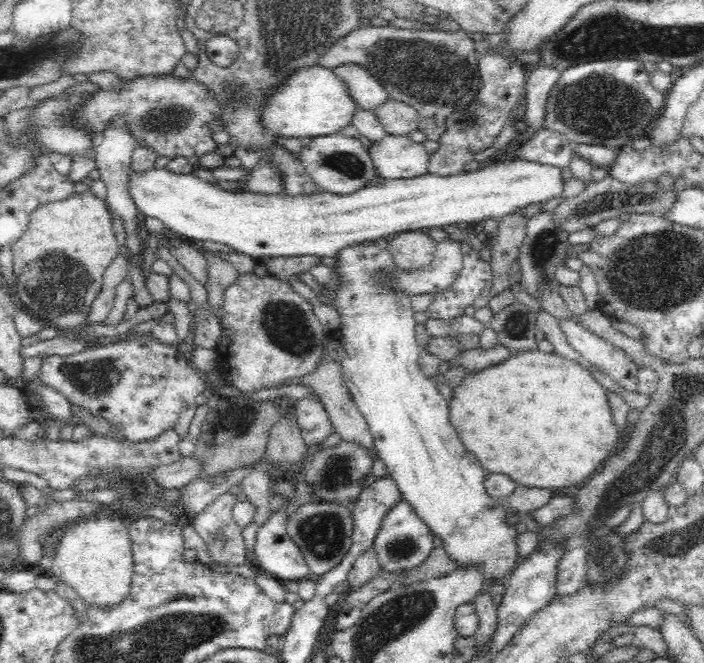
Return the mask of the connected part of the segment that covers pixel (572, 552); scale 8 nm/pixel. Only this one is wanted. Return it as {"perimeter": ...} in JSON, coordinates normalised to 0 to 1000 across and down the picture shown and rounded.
{"perimeter":[[[832,824],[810,827],[795,842],[791,852],[788,891],[791,899],[807,899],[825,890],[835,863],[835,833]]]}

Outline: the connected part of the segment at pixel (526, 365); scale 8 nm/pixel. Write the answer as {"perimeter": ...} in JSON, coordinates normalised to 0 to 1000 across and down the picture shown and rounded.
{"perimeter":[[[764,526],[740,532],[729,531],[719,543],[707,549],[693,552],[693,555],[688,555],[688,558],[682,558],[682,561],[662,566],[659,573],[642,590],[643,597],[636,611],[639,620],[638,632],[645,647],[648,647],[651,658],[656,662],[659,673],[673,685],[676,692],[682,694],[680,698],[685,700],[693,712],[719,715],[719,718],[730,721],[730,727],[739,733],[790,738],[817,733],[831,727],[834,722],[838,722],[838,718],[841,718],[847,709],[852,709],[851,706],[861,691],[874,685],[885,661],[879,646],[872,637],[872,629],[869,627],[864,606],[864,596],[861,596],[864,590],[858,587],[858,582],[852,581],[852,578],[841,569],[838,560],[827,554],[827,551],[787,531],[773,532]]]}

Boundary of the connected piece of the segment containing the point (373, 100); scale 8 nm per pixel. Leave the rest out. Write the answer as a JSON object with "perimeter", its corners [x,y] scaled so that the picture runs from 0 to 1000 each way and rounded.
{"perimeter":[[[493,95],[474,104],[474,110],[486,119],[509,164],[531,167],[554,148],[541,124],[513,98]]]}

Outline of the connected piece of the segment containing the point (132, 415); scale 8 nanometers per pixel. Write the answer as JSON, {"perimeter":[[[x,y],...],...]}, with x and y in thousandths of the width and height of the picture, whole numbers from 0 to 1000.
{"perimeter":[[[185,504],[153,520],[134,522],[108,531],[102,537],[68,535],[54,558],[61,576],[89,594],[101,609],[124,624],[145,627],[183,667],[213,664],[241,646],[247,646],[256,624],[267,614],[277,614],[281,594],[294,593],[294,569],[281,561],[271,543],[249,520],[237,520],[219,511],[213,504]]]}

